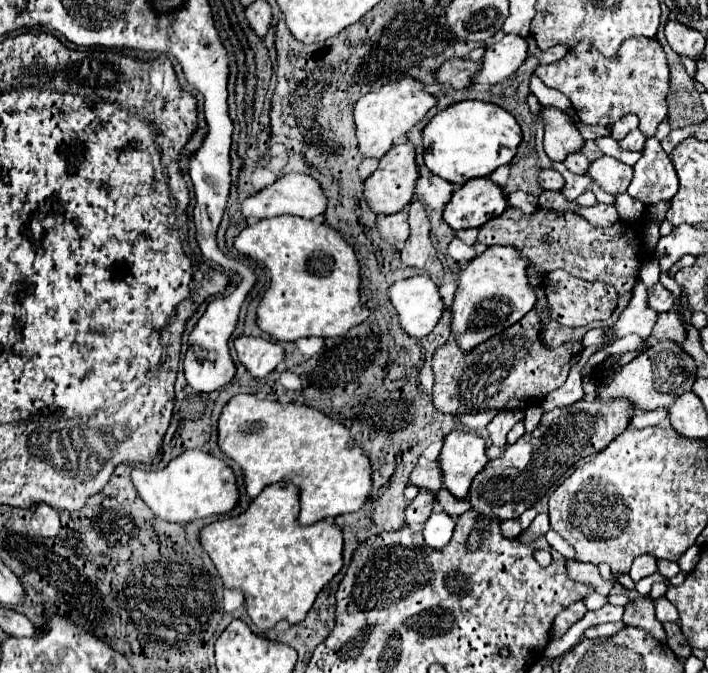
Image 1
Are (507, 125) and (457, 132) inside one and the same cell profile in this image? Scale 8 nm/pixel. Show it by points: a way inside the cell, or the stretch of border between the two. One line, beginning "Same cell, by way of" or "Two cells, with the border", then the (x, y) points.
Same cell, by way of (483, 124)

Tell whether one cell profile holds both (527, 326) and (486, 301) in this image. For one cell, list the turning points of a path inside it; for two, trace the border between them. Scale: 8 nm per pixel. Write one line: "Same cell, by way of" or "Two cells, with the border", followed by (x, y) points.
Two cells, with the border (480, 344), (485, 342), (485, 340), (491, 339), (493, 336), (499, 335), (499, 332), (503, 332), (509, 326), (516, 324), (527, 312), (536, 307)

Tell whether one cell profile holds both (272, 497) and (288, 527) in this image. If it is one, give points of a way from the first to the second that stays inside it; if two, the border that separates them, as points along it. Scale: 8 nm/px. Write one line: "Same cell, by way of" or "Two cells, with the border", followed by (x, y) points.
Same cell, by way of (289, 515)

